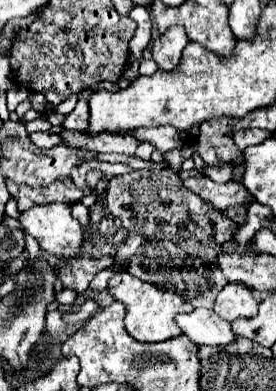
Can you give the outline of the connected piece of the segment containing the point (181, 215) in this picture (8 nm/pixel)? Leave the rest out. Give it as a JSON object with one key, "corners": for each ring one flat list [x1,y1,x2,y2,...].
{"corners":[[166,167,160,171,140,169,126,175,116,175,108,181,108,209,122,221,128,233,142,233,146,239,152,233,178,235,182,239,196,239,206,247,220,247,232,239,232,221,224,219,222,211,216,211,212,203,204,203,198,195,192,195,182,185,180,173]]}

